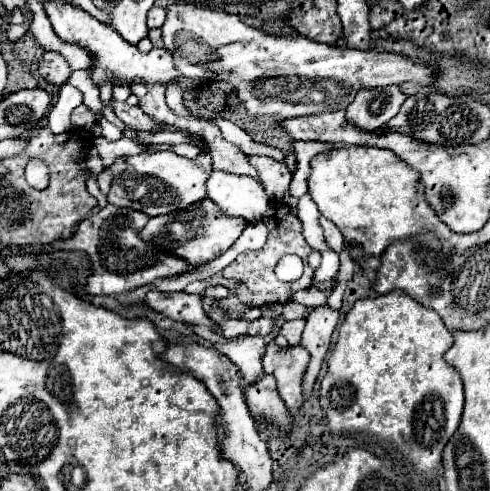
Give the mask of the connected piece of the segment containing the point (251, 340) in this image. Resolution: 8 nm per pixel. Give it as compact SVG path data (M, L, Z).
M246 336L244 340L230 344L214 344L222 354L226 354L242 372L244 380L252 384L260 378L262 370L262 354L266 350L266 340L262 336Z

